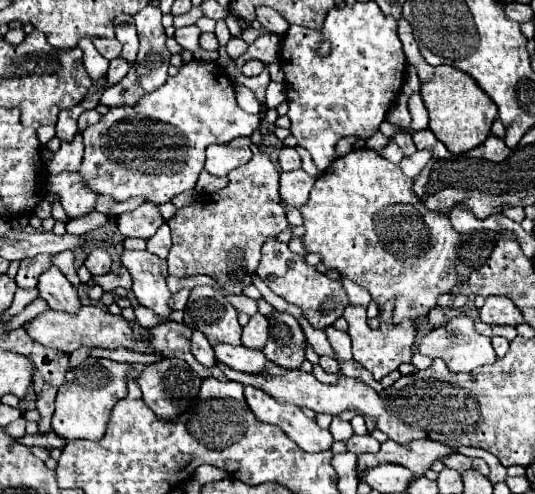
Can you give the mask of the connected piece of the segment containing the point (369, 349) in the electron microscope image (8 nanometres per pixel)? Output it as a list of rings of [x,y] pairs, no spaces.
[[[388,300],[382,308],[380,308],[380,326],[376,330],[372,330],[366,320],[352,320],[348,324],[348,336],[352,340],[352,354],[354,360],[360,362],[368,372],[372,372],[374,380],[382,380],[386,374],[398,370],[400,364],[410,362],[412,360],[412,346],[416,340],[416,328],[418,322],[416,320],[402,320],[400,324],[396,324],[392,320],[392,312],[394,312],[394,300]]]

